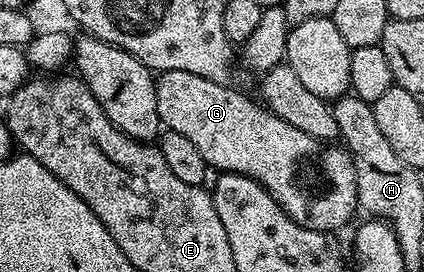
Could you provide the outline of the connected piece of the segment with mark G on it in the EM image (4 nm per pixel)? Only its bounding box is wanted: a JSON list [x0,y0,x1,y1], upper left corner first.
[156,69,359,235]

